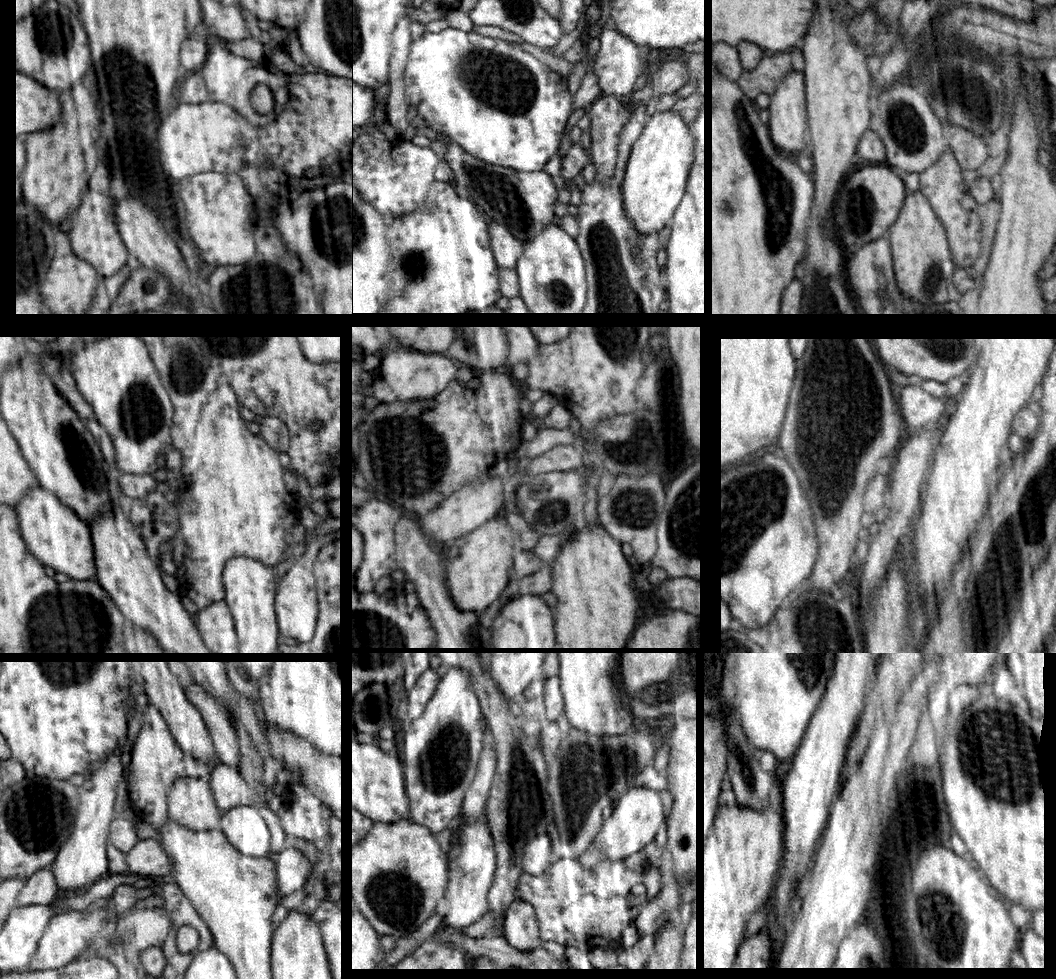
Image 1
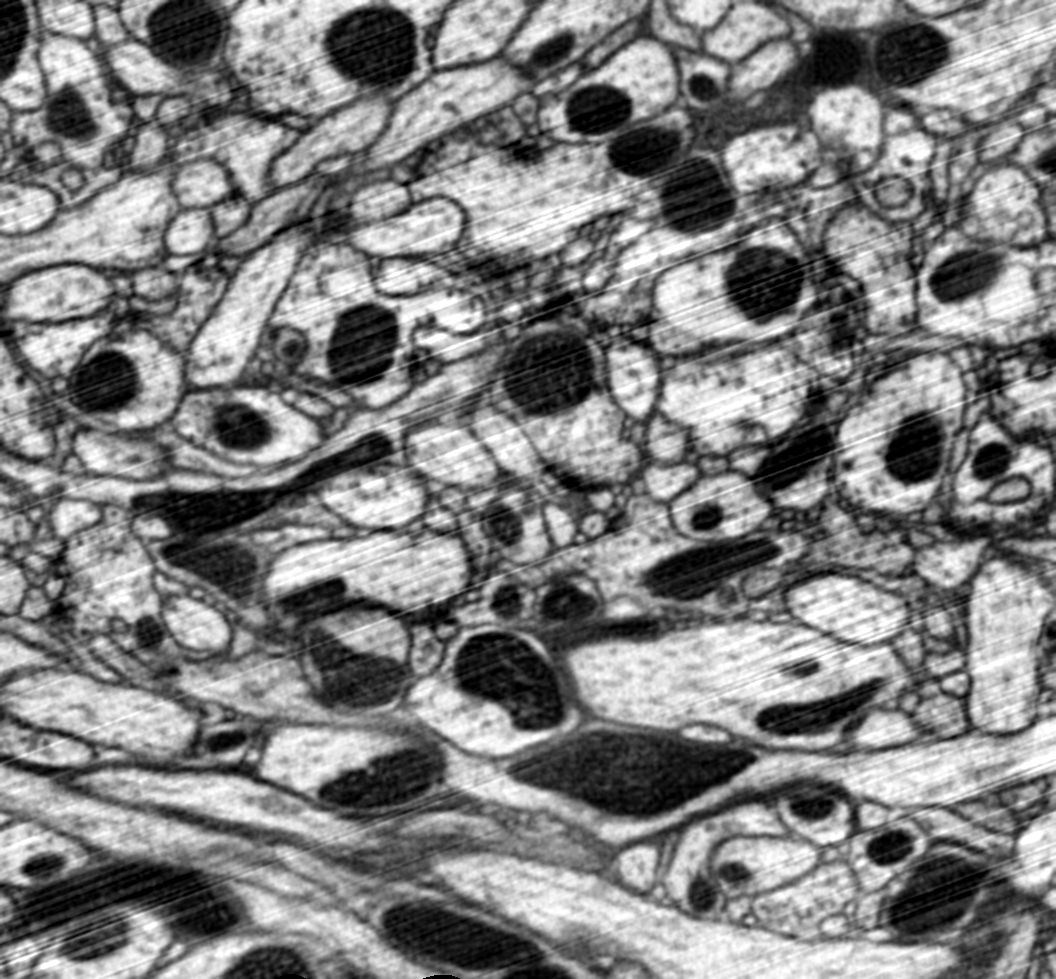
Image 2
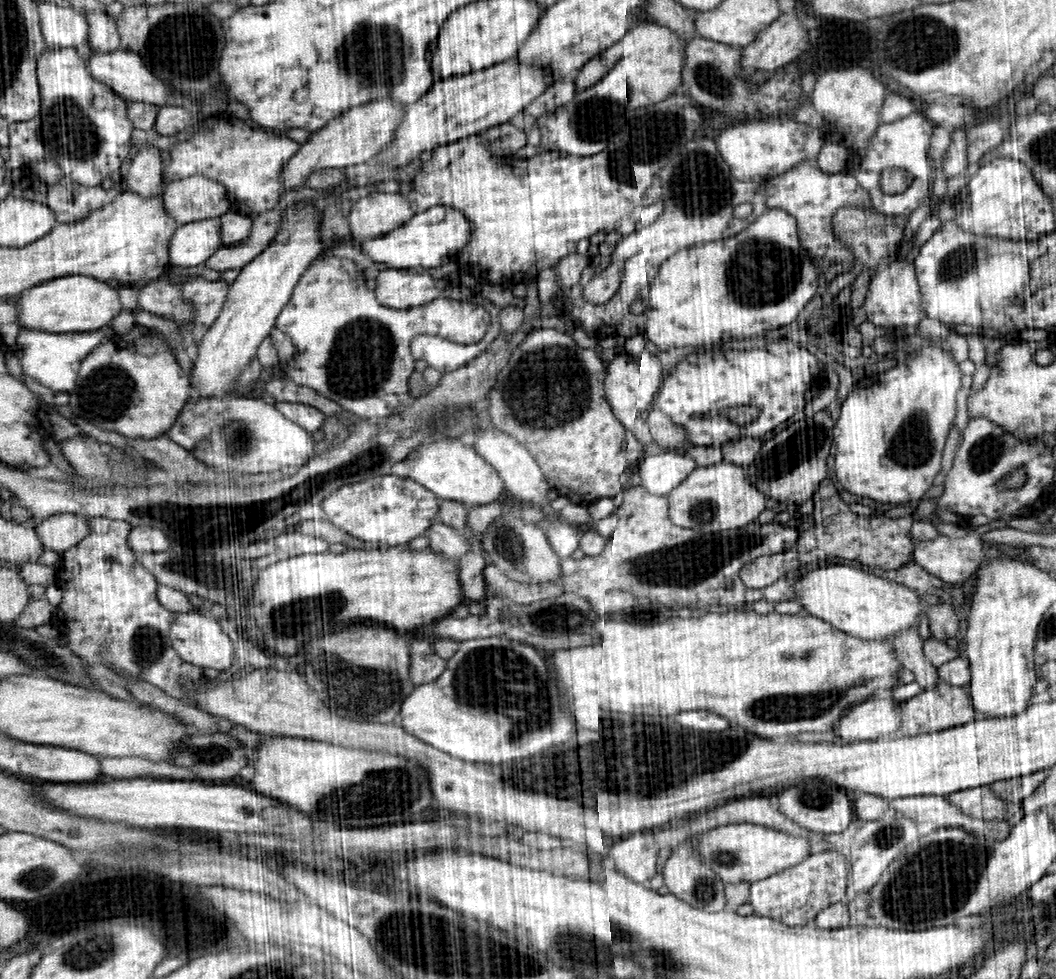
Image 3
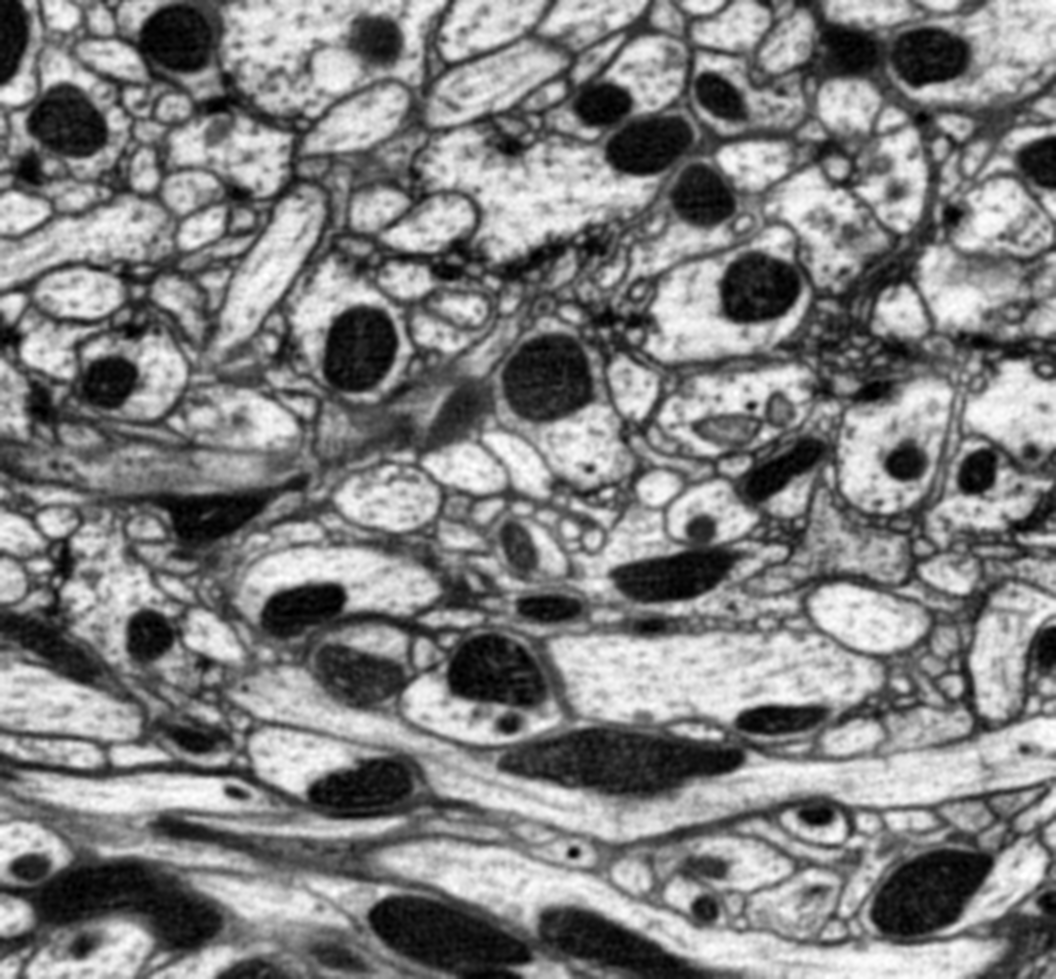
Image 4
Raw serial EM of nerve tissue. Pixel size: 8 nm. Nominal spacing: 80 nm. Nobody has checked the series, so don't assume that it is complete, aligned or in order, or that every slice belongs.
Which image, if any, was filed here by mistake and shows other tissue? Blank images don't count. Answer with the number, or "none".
none

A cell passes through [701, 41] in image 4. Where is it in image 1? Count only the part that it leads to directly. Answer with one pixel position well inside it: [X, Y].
[95, 237]

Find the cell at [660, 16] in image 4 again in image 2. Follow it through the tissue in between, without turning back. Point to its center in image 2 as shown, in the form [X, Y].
[661, 26]

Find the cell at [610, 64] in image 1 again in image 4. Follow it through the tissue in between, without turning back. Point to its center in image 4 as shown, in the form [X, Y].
[954, 574]

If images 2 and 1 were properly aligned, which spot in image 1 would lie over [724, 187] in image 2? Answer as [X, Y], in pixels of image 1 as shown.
[250, 267]

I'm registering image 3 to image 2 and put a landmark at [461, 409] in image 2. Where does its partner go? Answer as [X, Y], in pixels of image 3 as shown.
[460, 421]

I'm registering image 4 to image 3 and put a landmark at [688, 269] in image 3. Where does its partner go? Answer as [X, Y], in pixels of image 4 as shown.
[687, 281]

